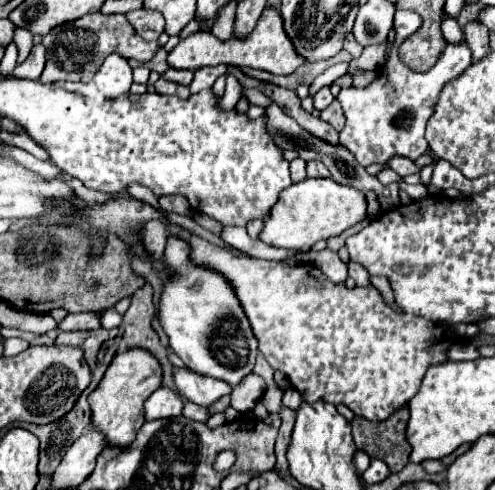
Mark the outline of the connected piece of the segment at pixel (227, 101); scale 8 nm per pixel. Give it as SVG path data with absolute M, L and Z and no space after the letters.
M226 75L226 91L224 91L224 95L222 95L218 105L222 109L234 109L238 99L240 99L240 93L242 93L242 87L240 87L238 79L234 75Z

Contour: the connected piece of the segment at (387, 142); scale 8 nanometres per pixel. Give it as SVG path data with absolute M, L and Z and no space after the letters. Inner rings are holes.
M396 11L394 15L394 29L396 37L391 48L388 61L384 63L380 77L364 87L348 87L338 93L338 101L346 115L346 125L340 131L340 145L344 145L362 167L372 163L388 163L394 155L408 157L416 161L422 153L428 151L428 141L424 139L426 123L434 113L434 105L438 103L442 87L462 75L472 65L472 53L466 43L460 45L446 45L444 53L440 55L438 63L428 73L414 73L406 67L406 63L398 55L398 47L406 37L418 31L420 15L414 11ZM382 75L386 75L388 83L382 83Z

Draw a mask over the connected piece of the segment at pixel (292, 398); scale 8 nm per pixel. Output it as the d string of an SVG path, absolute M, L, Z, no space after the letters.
M290 387L290 389L284 391L284 397L282 397L282 405L284 407L288 407L292 411L298 411L300 403L302 403L302 397L300 397L300 393L294 387Z

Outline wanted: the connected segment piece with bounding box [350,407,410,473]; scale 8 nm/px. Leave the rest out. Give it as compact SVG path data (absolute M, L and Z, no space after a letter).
M402 407L398 409L396 413L392 413L392 417L388 417L386 421L364 421L364 419L354 419L350 425L352 425L352 437L354 437L354 443L358 449L366 451L372 459L380 459L388 465L390 473L398 473L406 463L408 463L408 457L410 457L410 449L408 449L408 441L404 441L404 429L406 429L406 423L408 423L408 407Z

